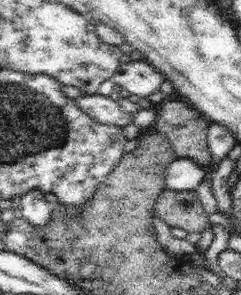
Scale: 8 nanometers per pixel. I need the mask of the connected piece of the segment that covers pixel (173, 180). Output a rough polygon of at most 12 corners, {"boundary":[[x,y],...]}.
{"boundary":[[178,158],[169,168],[168,191],[195,191],[205,169]]}

